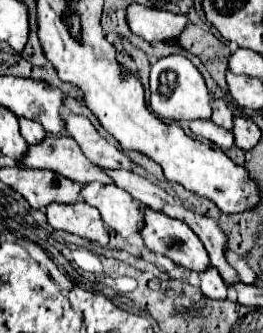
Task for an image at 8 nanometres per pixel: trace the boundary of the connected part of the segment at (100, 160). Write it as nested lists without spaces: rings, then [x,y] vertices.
[[[62,110],[62,116],[64,116],[64,134],[72,136],[76,144],[80,144],[80,150],[84,150],[84,156],[88,156],[88,160],[92,160],[96,166],[102,168],[132,170],[130,158],[120,148],[106,142],[90,124],[88,118],[70,114],[66,110]]]

